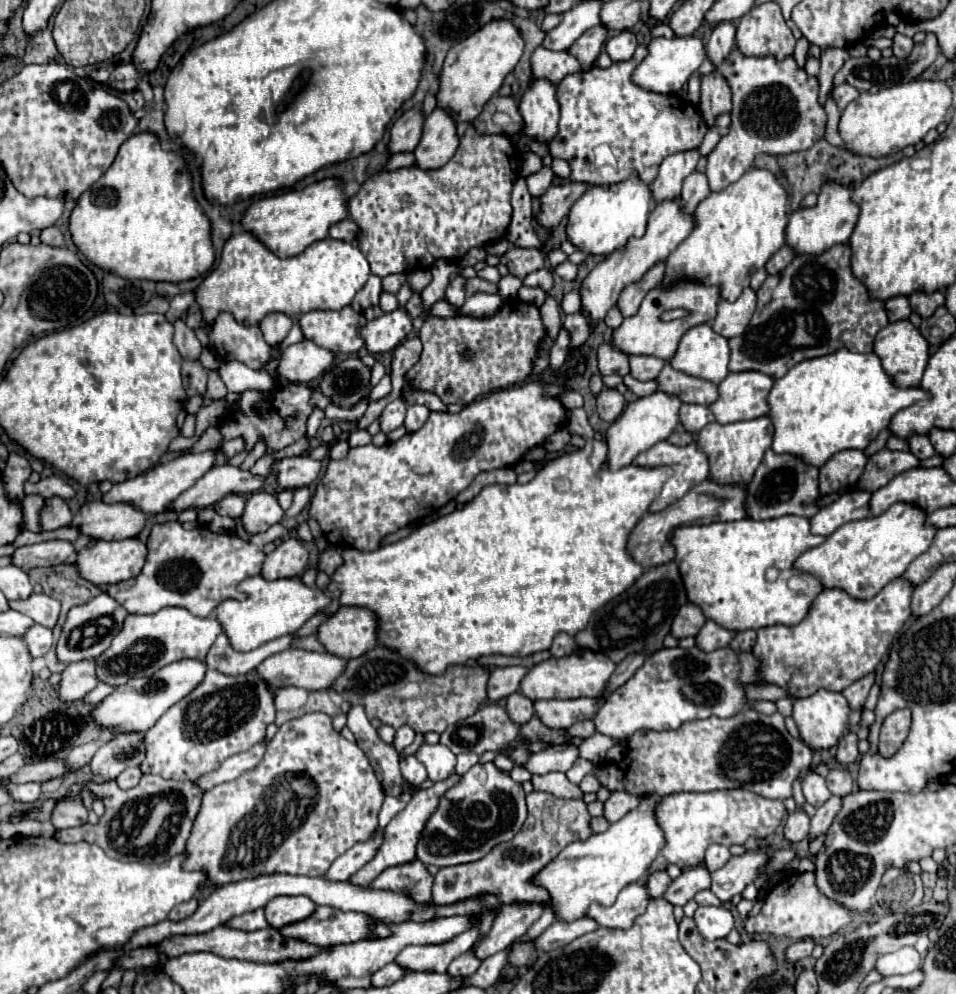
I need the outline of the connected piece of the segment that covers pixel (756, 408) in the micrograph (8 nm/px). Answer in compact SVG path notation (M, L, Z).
M729 372L719 384L719 400L709 404L715 412L715 422L731 424L739 420L753 420L765 416L767 394L773 386L773 378L761 372Z

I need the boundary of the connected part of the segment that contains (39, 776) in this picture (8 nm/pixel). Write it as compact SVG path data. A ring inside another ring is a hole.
M43 760L37 764L25 764L15 776L9 776L13 784L25 784L25 782L47 782L51 778L63 778L71 770L67 768L65 760Z

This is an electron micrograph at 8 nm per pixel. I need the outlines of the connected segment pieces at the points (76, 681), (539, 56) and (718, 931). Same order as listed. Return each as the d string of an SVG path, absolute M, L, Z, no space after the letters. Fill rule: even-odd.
M93 660L73 662L73 664L67 664L61 674L61 682L57 686L57 696L59 696L59 700L69 704L69 702L81 700L97 684L99 684L99 680L95 676L95 662Z
M537 48L531 56L531 80L551 80L551 84L559 84L563 76L569 76L571 72L579 70L577 58L569 56L567 52L553 52L547 48Z
M699 906L693 920L705 940L725 938L733 930L733 916L725 906Z

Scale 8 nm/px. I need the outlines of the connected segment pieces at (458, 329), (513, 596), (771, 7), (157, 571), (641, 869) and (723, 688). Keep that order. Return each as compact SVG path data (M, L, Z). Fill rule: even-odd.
M519 298L505 300L501 310L491 318L427 316L419 334L423 342L421 358L407 372L405 380L413 388L437 394L445 404L467 406L493 390L525 384L531 378L533 358L543 336L545 328L539 308L525 304ZM463 352L469 352L467 360L463 358ZM447 388L453 390L451 396L447 396Z
M591 440L585 444L585 448L575 450L575 452L567 452L555 460L549 460L539 472L537 476L527 482L527 484L491 484L485 486L475 500L467 502L463 508L441 516L429 524L419 526L413 534L409 534L407 538L393 542L393 544L385 544L379 550L373 552L361 552L355 548L343 548L343 546L335 546L335 550L339 550L339 554L343 556L343 564L335 570L335 574L329 580L327 590L339 590L339 604L341 606L361 606L371 610L377 616L377 644L383 648L391 648L395 652L399 652L401 656L407 656L407 660L415 660L415 664L419 664L419 668L423 668L423 672L427 674L443 674L447 666L451 664L465 664L467 660L477 660L481 656L493 656L493 654L503 654L503 656L529 656L541 650L549 650L553 638L559 632L567 632L569 636L575 636L577 632L581 632L587 626L587 620L591 618L591 614L607 604L609 600L613 600L615 596L619 596L621 592L625 592L643 572L645 568L639 566L627 552L627 538L631 534L631 530L635 528L637 520L647 512L649 504L655 500L655 496L659 496L663 484L667 478L673 476L673 470L669 466L659 466L659 468L639 468L639 466L625 466L617 472L609 472L603 468L607 456L607 444L603 440Z
M777 2L759 4L739 18L737 48L745 56L775 56L775 60L785 60L793 54L795 38Z
M179 522L155 524L147 538L149 554L139 576L109 586L107 594L113 600L119 600L129 614L151 614L159 612L159 608L177 606L187 608L193 616L205 618L219 602L227 598L245 598L245 594L237 592L237 584L261 572L265 558L261 548L267 542L275 542L285 532L285 526L275 524L267 532L255 534L249 542L243 542L237 534L213 534L201 526L185 530Z
M643 798L639 808L611 824L607 832L593 834L587 840L571 842L543 872L535 874L533 884L547 890L547 904L553 908L557 920L577 920L585 916L591 902L613 904L615 896L635 880L641 880L649 864L663 848L663 830L655 820L655 802Z
M697 646L683 650L683 648L661 648L659 652L653 652L651 656L645 658L645 664L623 684L617 688L603 708L593 716L595 730L611 736L611 738L629 738L637 730L649 728L649 730L671 730L679 728L683 722L689 720L701 720L709 716L719 716L719 718L731 718L741 710L747 710L747 696L743 690L743 684L747 682L759 682L759 660L753 656L753 652L747 654L735 654L731 648L721 648L715 652L701 652Z

